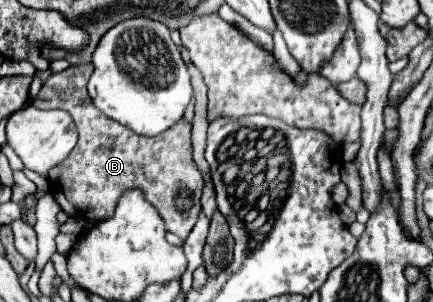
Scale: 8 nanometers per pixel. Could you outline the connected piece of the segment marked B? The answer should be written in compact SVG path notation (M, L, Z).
M79 64L53 74L33 102L37 108L53 106L69 112L79 132L79 140L71 154L49 172L53 198L71 218L103 222L113 216L123 192L139 188L145 200L157 208L167 232L173 232L185 240L197 222L203 190L203 176L191 154L191 126L185 120L179 120L175 126L155 138L139 136L129 128L123 128L119 122L103 116L91 104L91 98L87 96L91 72L93 64Z

